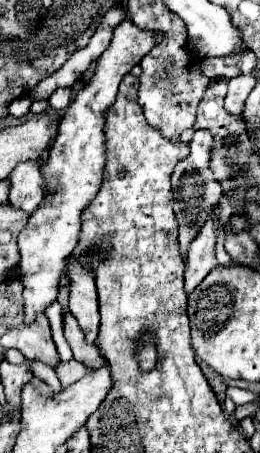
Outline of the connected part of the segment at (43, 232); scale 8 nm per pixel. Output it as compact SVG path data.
M122 20L114 28L114 36L106 52L100 56L96 70L88 84L76 94L76 100L64 112L58 126L58 136L50 148L48 160L42 164L42 174L50 188L54 188L52 198L44 198L44 204L30 216L28 226L20 232L20 270L24 282L24 314L26 322L32 322L36 314L44 312L58 296L58 284L64 274L66 262L74 254L82 228L82 210L98 194L102 172L104 172L104 124L106 112L116 102L118 84L140 60L162 40L162 34L152 30L142 30L130 20Z

